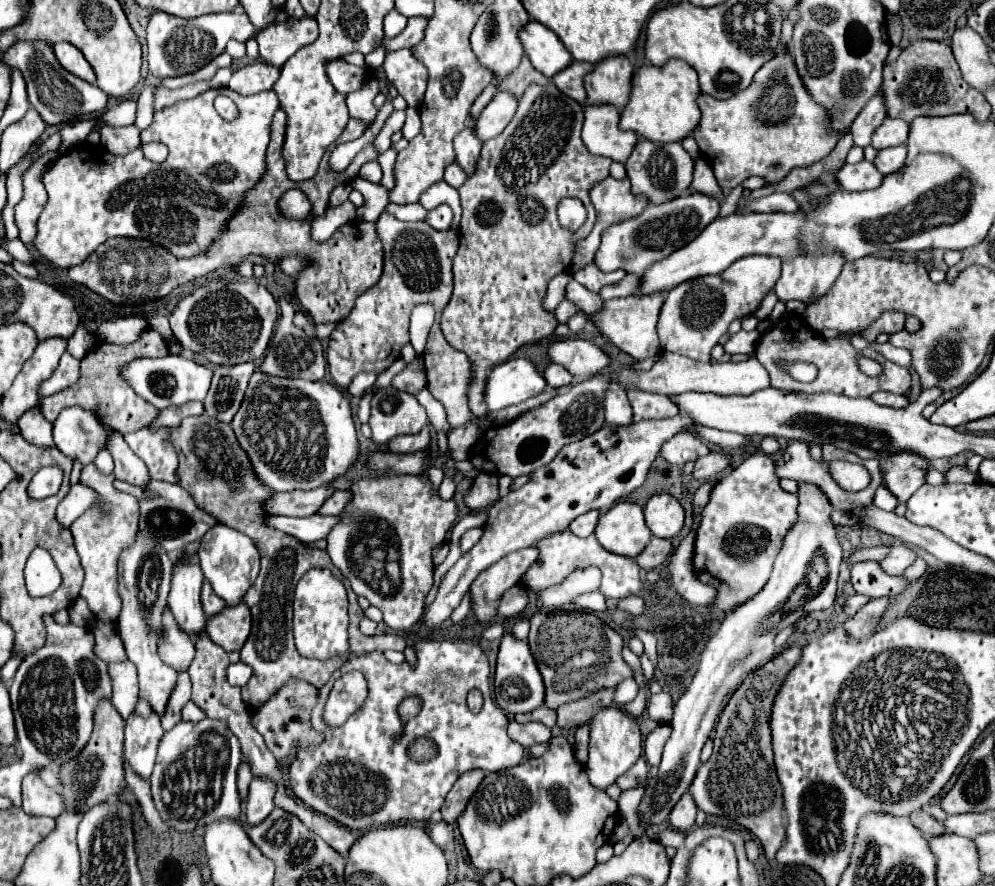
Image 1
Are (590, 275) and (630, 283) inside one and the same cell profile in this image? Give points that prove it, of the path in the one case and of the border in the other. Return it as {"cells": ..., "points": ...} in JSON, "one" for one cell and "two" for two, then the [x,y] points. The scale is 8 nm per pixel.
{"cells":"two","points":[[599,293],[600,290],[604,288],[604,286],[617,284],[618,282],[620,282],[620,280],[623,280],[624,276],[626,276],[627,273]]}

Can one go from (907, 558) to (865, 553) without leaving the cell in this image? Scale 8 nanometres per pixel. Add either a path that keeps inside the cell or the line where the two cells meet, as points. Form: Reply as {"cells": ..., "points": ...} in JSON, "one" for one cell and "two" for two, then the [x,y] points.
{"cells":"two","points":[[880,563],[889,554],[890,547]]}

